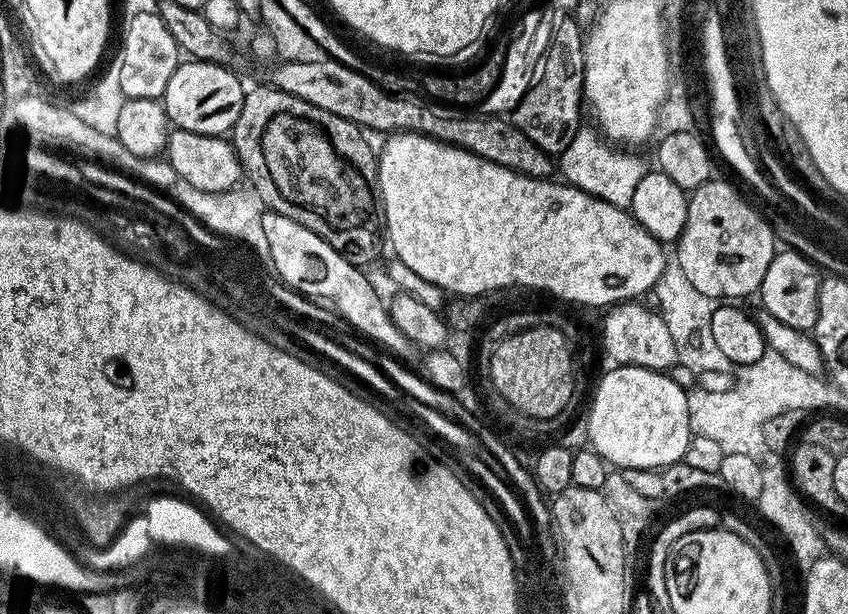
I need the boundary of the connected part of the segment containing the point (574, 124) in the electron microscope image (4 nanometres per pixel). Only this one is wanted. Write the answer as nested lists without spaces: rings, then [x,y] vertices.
[[[560,18],[555,21],[552,37],[540,67],[536,69],[526,94],[512,108],[510,119],[534,146],[538,146],[549,156],[559,157],[582,127],[582,101],[584,98],[584,37],[582,25],[575,18]]]

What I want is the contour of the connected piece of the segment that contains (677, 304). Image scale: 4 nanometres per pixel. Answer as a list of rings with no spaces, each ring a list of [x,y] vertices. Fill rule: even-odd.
[[[675,258],[669,259],[665,265],[662,278],[655,284],[653,297],[656,296],[656,306],[669,327],[671,337],[674,339],[677,348],[677,363],[684,366],[693,374],[699,374],[706,370],[718,370],[719,373],[733,373],[736,365],[730,362],[730,358],[721,351],[710,351],[707,347],[698,348],[696,346],[689,346],[692,342],[692,330],[695,326],[707,324],[712,320],[712,313],[718,307],[718,302],[710,299],[708,296],[701,294],[694,289],[687,279],[686,274],[682,271],[682,266]]]

